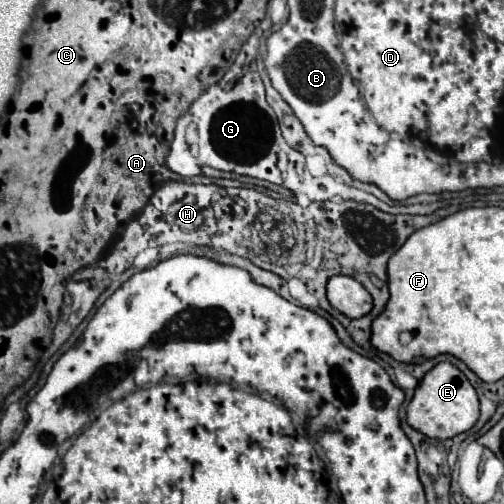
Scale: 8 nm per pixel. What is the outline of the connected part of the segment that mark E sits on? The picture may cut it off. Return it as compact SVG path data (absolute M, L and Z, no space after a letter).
M439 362L435 364L419 382L409 406L407 406L407 422L413 426L417 432L445 440L453 438L461 432L467 432L479 418L479 400L477 392L467 380L467 376L455 368L451 362Z

